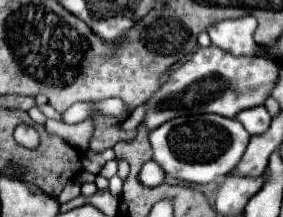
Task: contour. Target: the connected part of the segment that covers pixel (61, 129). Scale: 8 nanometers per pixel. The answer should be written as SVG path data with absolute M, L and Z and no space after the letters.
M47 120L45 128L47 128L49 134L61 136L63 140L71 142L79 150L89 148L89 140L91 140L91 136L95 132L95 124L91 120L85 120L85 122L79 122L79 124L65 124L65 122Z

